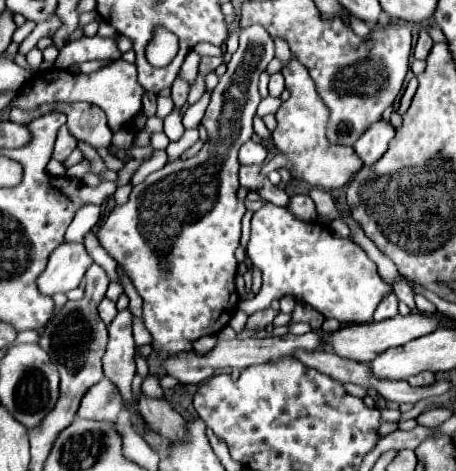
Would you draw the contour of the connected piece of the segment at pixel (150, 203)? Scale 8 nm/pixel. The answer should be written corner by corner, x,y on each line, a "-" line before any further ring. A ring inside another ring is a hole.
261,24
241,28
239,50
233,54
231,62
227,64
227,72
221,76
217,88
213,90
211,102
201,122
209,134
209,140
203,144
201,152
189,160
171,160
161,170
149,174
131,190
129,202
125,206
117,206
95,232
99,244
123,268
143,298
143,322
153,338
151,346
154,353
147,359
152,374
166,375
162,363
169,356
189,352
197,338
217,334
221,328
225,328
239,302
235,292
235,250
241,240
241,218
245,214
245,202
237,198
237,148
241,148
241,144
253,136
253,116
261,102
257,90
259,74
267,68
273,56
273,38

